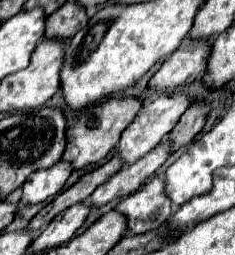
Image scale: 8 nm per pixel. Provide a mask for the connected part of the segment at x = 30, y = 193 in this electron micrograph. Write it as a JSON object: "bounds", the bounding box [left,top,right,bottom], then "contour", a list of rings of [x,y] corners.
{"bounds":[19,160,71,206],"contour":[[[59,160],[55,166],[47,170],[37,170],[33,172],[27,182],[21,186],[21,200],[19,204],[29,206],[29,204],[39,204],[55,194],[61,192],[65,180],[71,174],[71,166],[63,160]]]}

